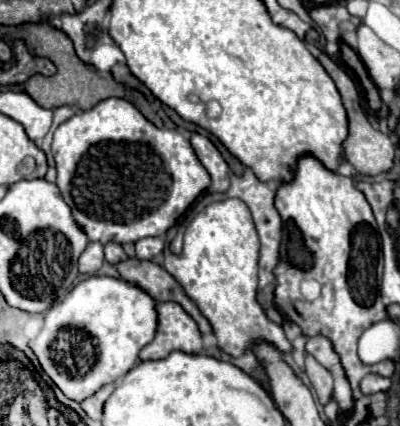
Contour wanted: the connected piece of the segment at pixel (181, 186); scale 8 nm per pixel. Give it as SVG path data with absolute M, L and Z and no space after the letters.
M123 98L101 100L91 110L71 116L55 130L51 150L63 200L71 206L77 224L85 228L89 240L99 240L101 244L109 240L117 240L119 244L137 242L147 236L163 238L211 184L209 172L199 162L189 138L177 130L157 128Z

